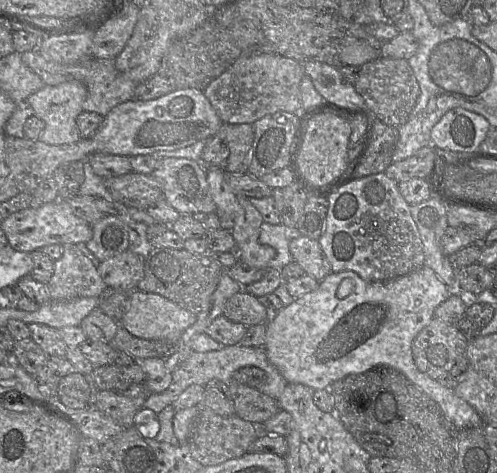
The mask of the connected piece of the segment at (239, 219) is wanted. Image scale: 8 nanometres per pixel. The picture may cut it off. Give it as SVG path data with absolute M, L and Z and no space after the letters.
M237 195L232 236L236 242L238 261L259 269L268 269L276 250L259 242L263 219L259 211L244 195Z

